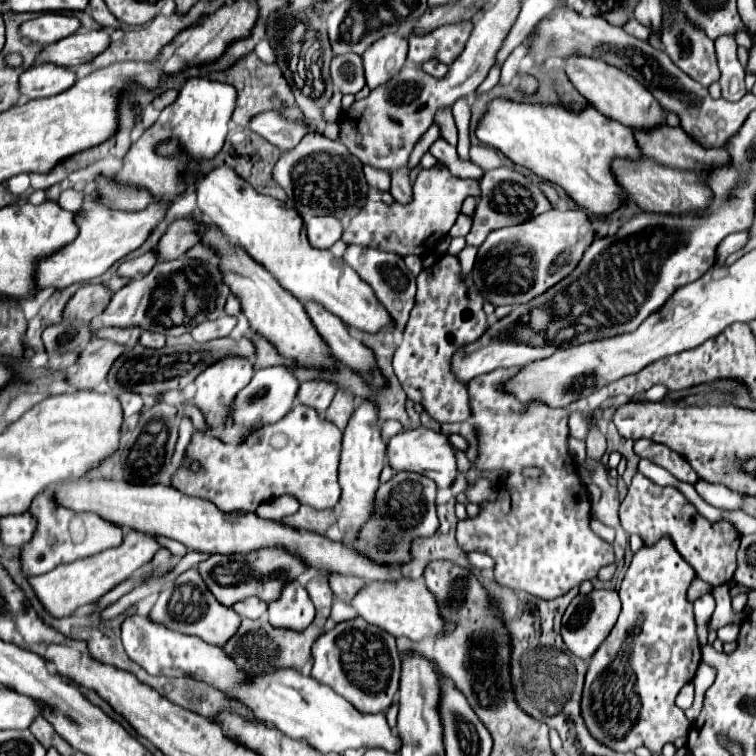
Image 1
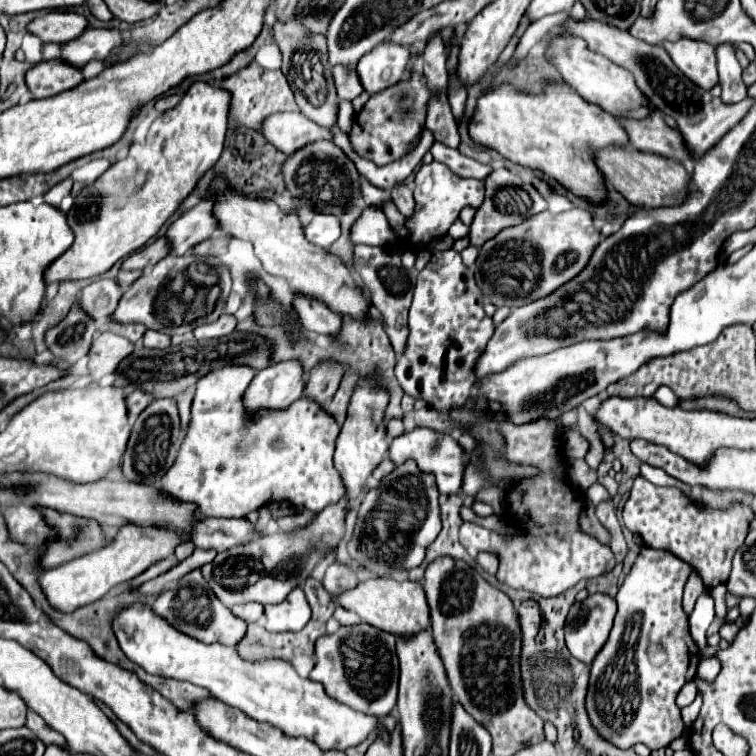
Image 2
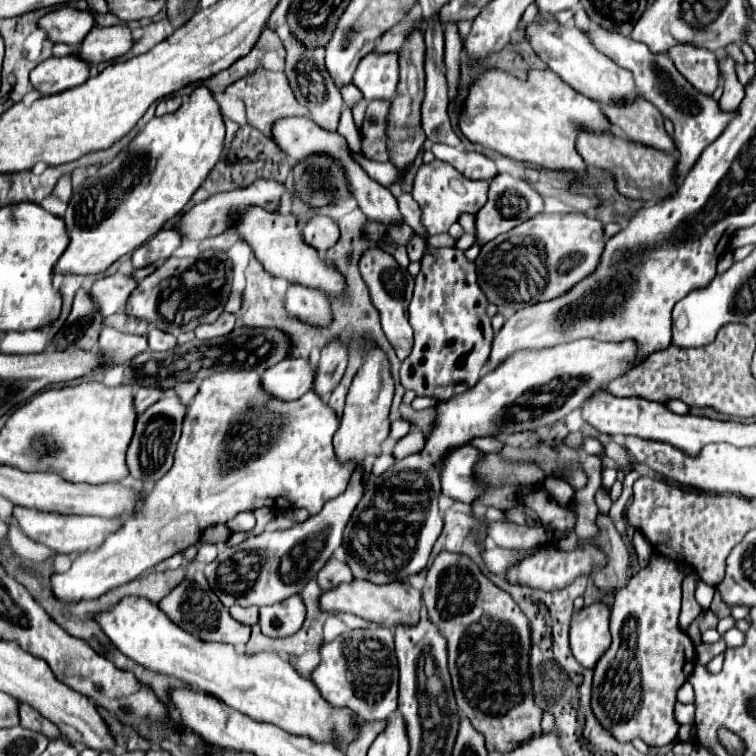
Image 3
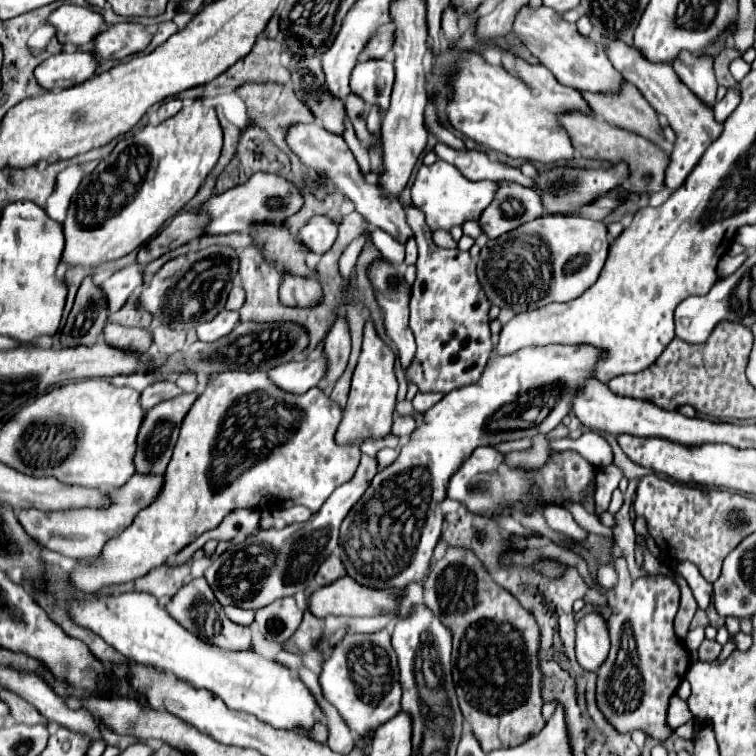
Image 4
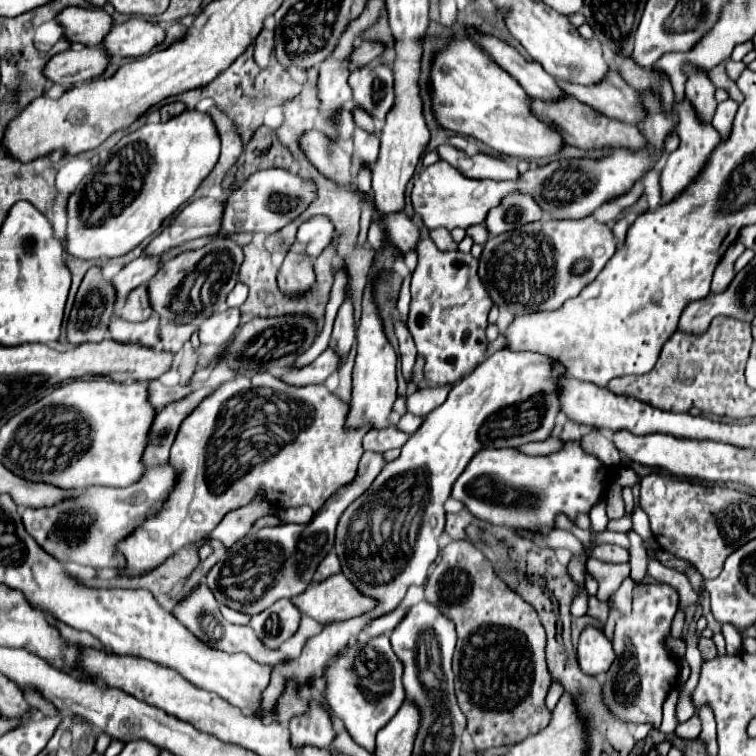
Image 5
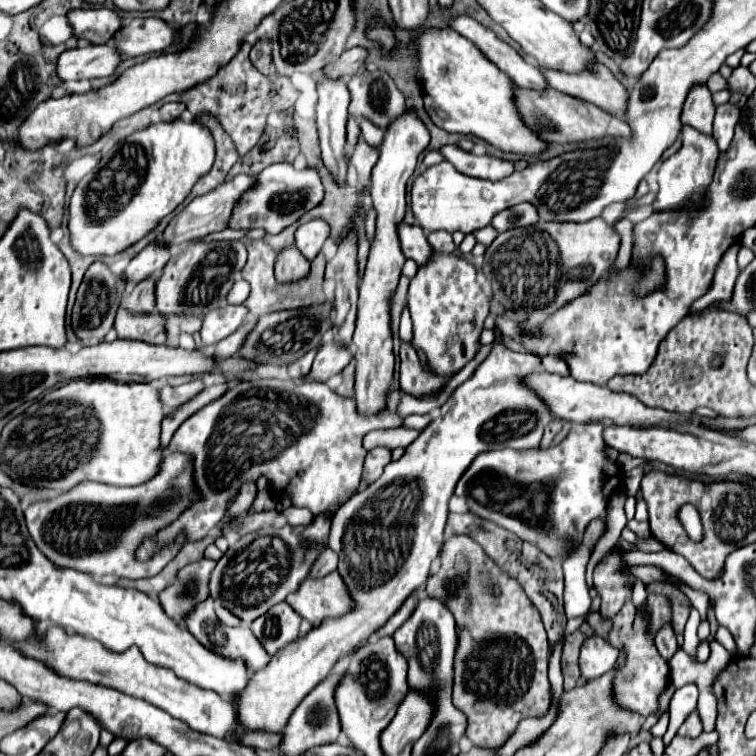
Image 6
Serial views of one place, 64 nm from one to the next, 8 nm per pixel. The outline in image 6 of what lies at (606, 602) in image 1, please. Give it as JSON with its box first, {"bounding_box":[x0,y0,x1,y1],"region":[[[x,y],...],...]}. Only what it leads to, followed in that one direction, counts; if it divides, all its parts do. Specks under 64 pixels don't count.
{"bounding_box":[580,634,618,680],"region":[[[592,634],[584,640],[582,648],[580,648],[580,672],[582,678],[594,680],[602,674],[606,674],[610,668],[614,668],[618,658],[618,650],[614,646],[610,646],[604,638]]]}

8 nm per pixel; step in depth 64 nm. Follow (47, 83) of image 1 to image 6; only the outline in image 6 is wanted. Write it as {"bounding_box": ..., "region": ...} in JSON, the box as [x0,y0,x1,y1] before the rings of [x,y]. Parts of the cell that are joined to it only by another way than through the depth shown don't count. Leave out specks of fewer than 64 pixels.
{"bounding_box":[56,44,120,80],"region":[[[114,44],[86,46],[66,50],[56,60],[56,74],[60,80],[84,80],[110,76],[120,62]]]}

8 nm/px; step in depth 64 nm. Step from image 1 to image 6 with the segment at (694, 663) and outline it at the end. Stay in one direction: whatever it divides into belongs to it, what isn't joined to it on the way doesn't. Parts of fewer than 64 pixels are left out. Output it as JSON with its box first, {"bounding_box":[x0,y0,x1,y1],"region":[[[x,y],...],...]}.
{"bounding_box":[612,592,672,718],"region":[[[656,592],[648,594],[644,610],[646,612],[636,612],[630,632],[622,632],[622,650],[626,662],[618,666],[612,688],[614,688],[614,700],[618,700],[622,708],[638,712],[642,718],[648,718],[658,712],[658,698],[670,682],[670,666],[654,648],[654,636],[658,634],[658,628],[662,628],[662,624],[672,622],[672,600],[666,594]]]}

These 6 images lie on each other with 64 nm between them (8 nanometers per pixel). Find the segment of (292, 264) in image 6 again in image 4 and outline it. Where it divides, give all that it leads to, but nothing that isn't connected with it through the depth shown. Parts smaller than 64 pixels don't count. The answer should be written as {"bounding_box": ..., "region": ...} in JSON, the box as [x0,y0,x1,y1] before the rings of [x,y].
{"bounding_box":[280,276,322,308],"region":[[[282,276],[280,300],[292,308],[310,308],[310,304],[318,304],[322,300],[322,286],[316,278],[298,278],[298,276]]]}

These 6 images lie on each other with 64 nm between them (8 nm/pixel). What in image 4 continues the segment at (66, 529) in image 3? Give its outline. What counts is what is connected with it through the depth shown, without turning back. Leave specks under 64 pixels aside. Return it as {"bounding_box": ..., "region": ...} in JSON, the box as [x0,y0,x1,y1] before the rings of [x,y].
{"bounding_box":[18,474,162,560],"region":[[[134,474],[126,486],[112,492],[112,506],[108,510],[64,510],[64,512],[42,512],[42,510],[20,510],[18,520],[26,534],[38,542],[40,546],[54,550],[62,556],[74,558],[74,560],[88,560],[90,556],[98,556],[102,552],[102,546],[118,536],[122,528],[126,528],[140,508],[146,508],[156,498],[158,490],[162,486],[162,476],[140,476]]]}

